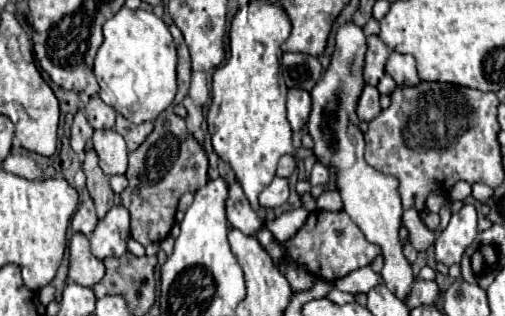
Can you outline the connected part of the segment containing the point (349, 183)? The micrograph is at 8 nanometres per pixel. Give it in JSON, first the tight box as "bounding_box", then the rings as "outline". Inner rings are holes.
{"bounding_box":[308,22,412,300],"outline":[[[346,22],[336,32],[336,50],[332,62],[320,82],[314,86],[312,94],[312,112],[308,120],[310,136],[314,138],[314,152],[322,164],[338,168],[338,192],[344,202],[344,212],[354,220],[354,224],[366,234],[366,238],[382,248],[384,284],[404,300],[412,282],[412,266],[404,256],[404,242],[400,238],[402,228],[402,206],[398,194],[398,180],[394,176],[382,174],[364,160],[364,136],[358,128],[356,102],[360,98],[364,78],[362,62],[366,54],[366,36],[360,26]]]}

